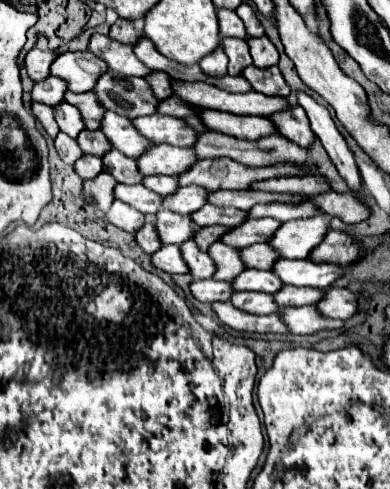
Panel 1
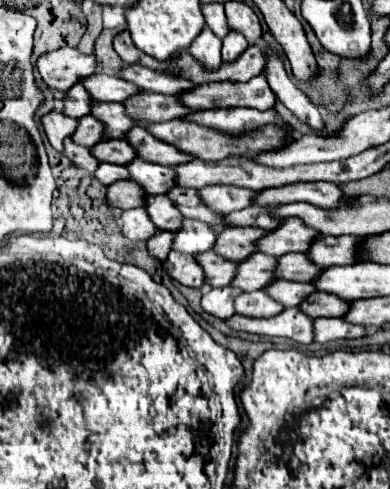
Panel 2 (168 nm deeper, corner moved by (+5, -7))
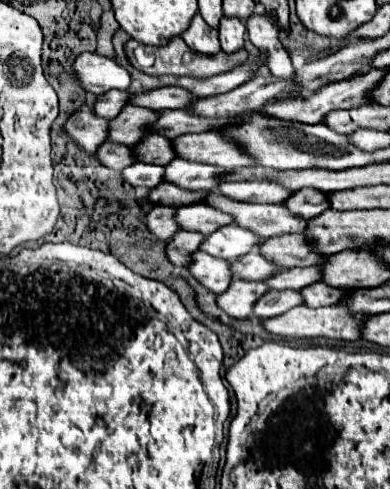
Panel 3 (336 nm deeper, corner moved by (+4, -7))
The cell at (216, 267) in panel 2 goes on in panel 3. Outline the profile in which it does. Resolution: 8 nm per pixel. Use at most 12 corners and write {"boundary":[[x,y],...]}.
{"boundary":[[252,251],[232,263],[234,277],[264,281],[282,267]]}

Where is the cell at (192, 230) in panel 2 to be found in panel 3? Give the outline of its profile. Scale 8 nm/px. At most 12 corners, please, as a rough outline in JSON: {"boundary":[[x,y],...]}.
{"boundary":[[238,225],[220,227],[200,249],[236,261],[264,243]]}

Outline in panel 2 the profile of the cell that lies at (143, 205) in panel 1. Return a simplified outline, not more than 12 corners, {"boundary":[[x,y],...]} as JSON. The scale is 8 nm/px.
{"boundary":[[147,195],[143,209],[159,229],[177,231],[181,213],[167,195]]}

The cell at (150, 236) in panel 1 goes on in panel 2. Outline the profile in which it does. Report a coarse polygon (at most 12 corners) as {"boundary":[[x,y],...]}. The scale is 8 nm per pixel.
{"boundary":[[159,231],[147,241],[147,251],[159,261],[167,259],[171,231]]}

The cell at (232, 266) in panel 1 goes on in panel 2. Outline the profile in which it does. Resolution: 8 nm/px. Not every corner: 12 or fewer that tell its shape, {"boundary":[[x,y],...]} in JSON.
{"boundary":[[275,257],[239,261],[231,287],[257,291],[275,279]]}

